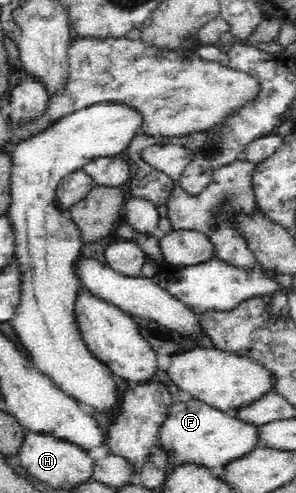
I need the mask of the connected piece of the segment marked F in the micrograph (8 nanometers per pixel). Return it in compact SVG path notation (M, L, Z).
M192 398L170 406L168 417L159 431L159 444L168 454L170 467L182 462L196 462L209 467L212 475L220 477L228 463L259 447L258 431L258 424L242 421L233 413L220 411Z

